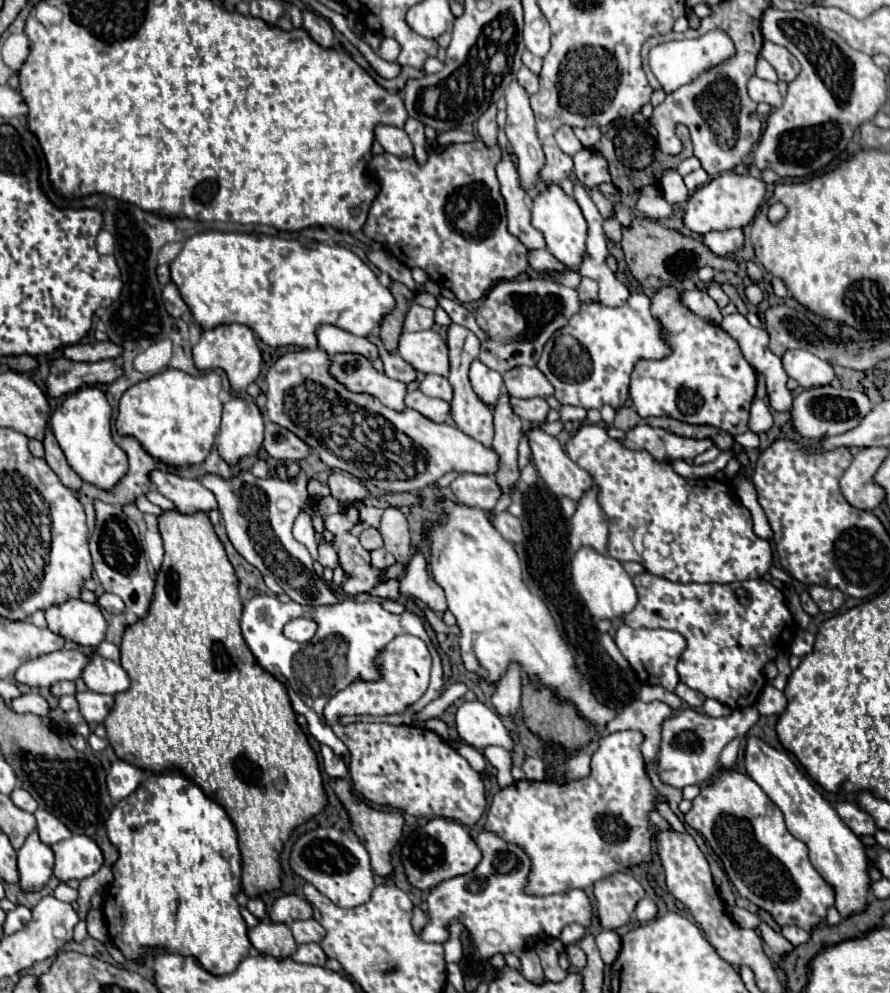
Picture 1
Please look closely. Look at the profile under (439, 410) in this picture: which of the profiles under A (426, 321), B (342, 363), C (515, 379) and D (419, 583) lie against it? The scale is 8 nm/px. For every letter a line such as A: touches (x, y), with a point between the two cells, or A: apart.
A: apart
B: touches (403, 400)
C: apart
D: apart

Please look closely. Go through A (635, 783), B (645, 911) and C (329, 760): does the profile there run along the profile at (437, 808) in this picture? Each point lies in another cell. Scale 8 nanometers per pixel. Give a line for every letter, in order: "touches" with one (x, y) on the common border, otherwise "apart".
A: touches (486, 808)
B: apart
C: touches (348, 769)

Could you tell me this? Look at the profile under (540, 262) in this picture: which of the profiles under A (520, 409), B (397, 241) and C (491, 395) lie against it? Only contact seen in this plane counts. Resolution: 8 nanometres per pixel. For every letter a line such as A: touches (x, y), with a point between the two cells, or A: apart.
A: apart
B: touches (527, 258)
C: apart

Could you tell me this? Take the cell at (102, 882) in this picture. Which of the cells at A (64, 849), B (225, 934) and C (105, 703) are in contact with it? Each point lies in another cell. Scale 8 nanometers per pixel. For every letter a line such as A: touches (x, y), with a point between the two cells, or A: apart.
A: touches (92, 874)
B: touches (111, 880)
C: apart

